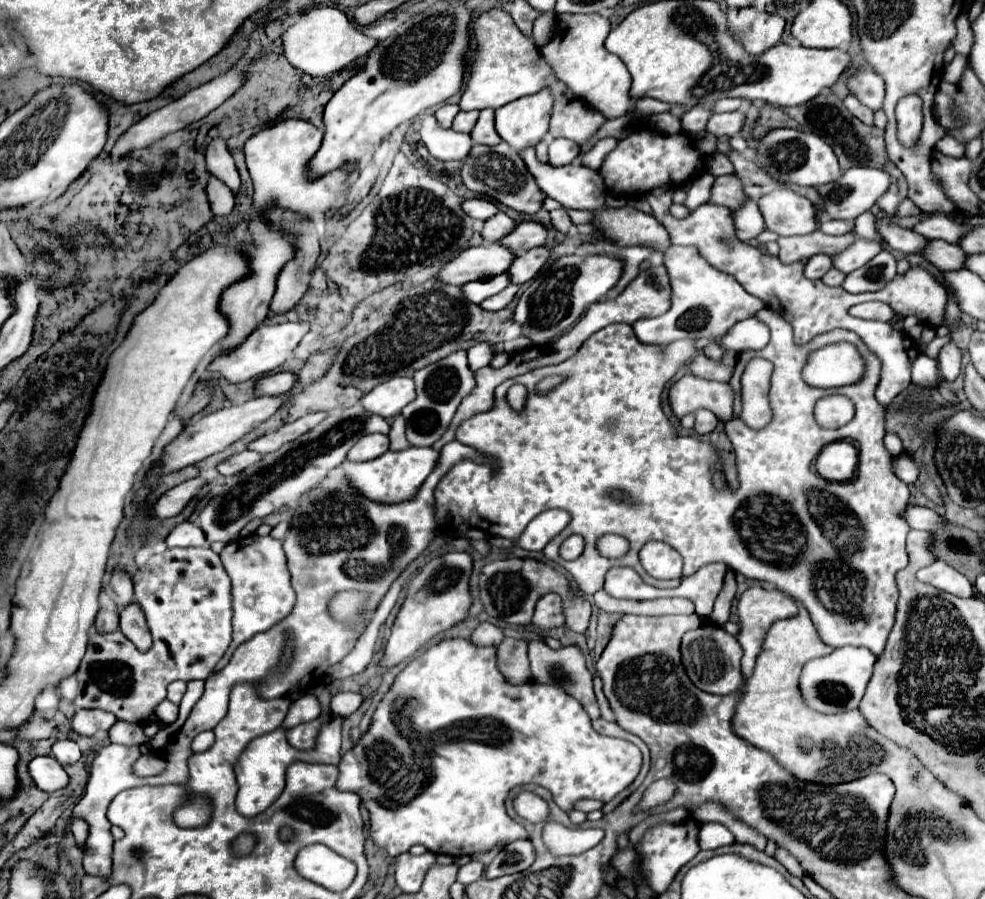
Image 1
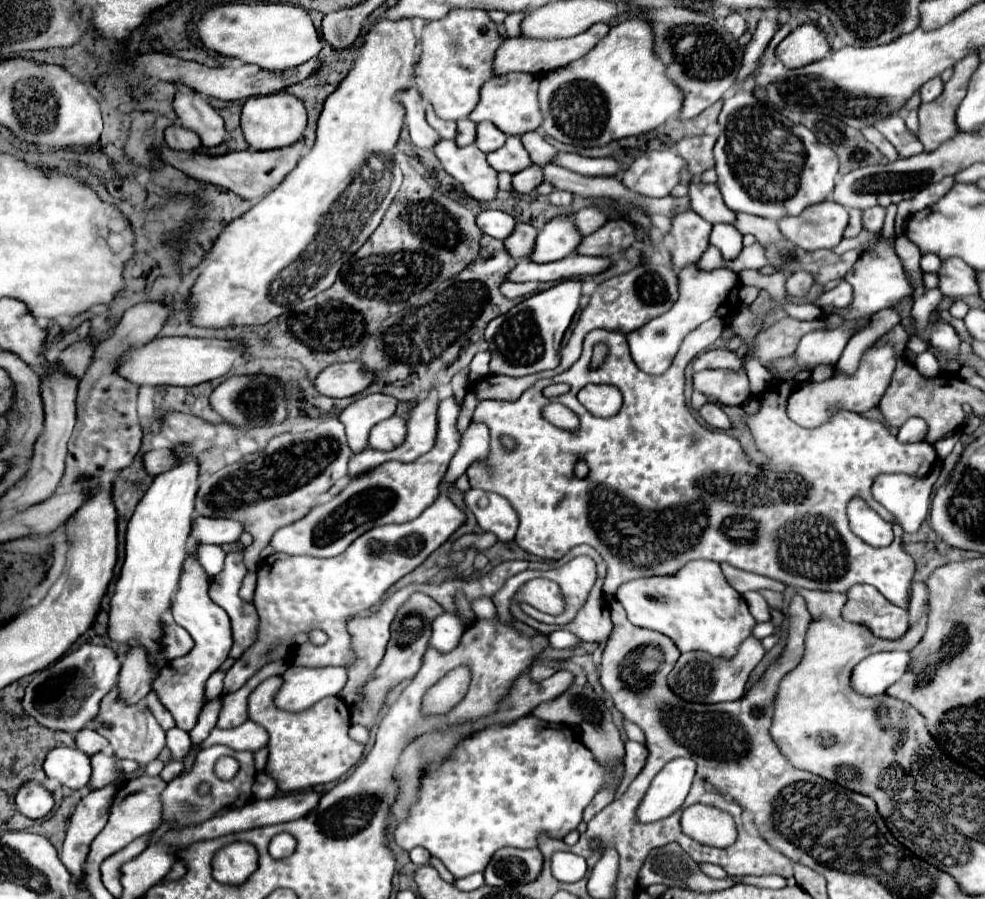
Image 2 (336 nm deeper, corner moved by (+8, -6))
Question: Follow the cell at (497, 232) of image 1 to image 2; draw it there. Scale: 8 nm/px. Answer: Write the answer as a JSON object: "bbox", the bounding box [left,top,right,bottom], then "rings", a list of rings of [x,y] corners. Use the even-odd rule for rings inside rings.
{"bbox":[504,224,538,258],"rings":[[[516,224],[514,232],[504,240],[504,246],[514,258],[528,258],[534,250],[536,236],[538,230],[532,228],[530,224]]]}

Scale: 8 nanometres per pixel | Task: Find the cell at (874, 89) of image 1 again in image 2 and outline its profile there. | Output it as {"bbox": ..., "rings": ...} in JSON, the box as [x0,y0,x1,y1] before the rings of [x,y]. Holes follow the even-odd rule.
{"bbox":[876,114,924,158],"rings":[[[892,114],[884,120],[876,122],[876,128],[892,142],[892,146],[898,150],[900,158],[910,158],[914,154],[920,154],[924,148],[914,132],[910,132],[904,124],[904,120],[898,114]]]}

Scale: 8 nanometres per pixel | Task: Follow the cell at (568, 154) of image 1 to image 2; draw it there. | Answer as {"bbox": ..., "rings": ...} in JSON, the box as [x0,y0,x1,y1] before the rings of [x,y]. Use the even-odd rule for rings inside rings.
{"bbox":[512,166,542,194],"rings":[[[530,166],[518,174],[512,174],[512,188],[518,194],[530,194],[536,190],[536,186],[542,182],[542,170],[540,166]]]}

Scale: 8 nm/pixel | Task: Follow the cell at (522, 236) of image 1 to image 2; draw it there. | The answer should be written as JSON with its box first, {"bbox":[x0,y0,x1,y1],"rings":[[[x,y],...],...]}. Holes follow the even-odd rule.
{"bbox":[574,206,608,236],"rings":[[[590,206],[590,208],[582,208],[580,212],[576,212],[574,220],[576,220],[578,230],[588,236],[588,234],[596,232],[602,224],[606,224],[608,216],[602,210],[598,210],[596,206]]]}

